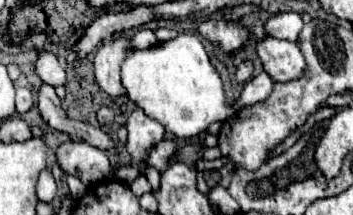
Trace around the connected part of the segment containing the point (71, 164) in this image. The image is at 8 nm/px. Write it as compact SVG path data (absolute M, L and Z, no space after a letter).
M68 140L60 144L56 148L56 160L66 174L78 174L86 186L106 180L110 172L108 156L82 140Z

